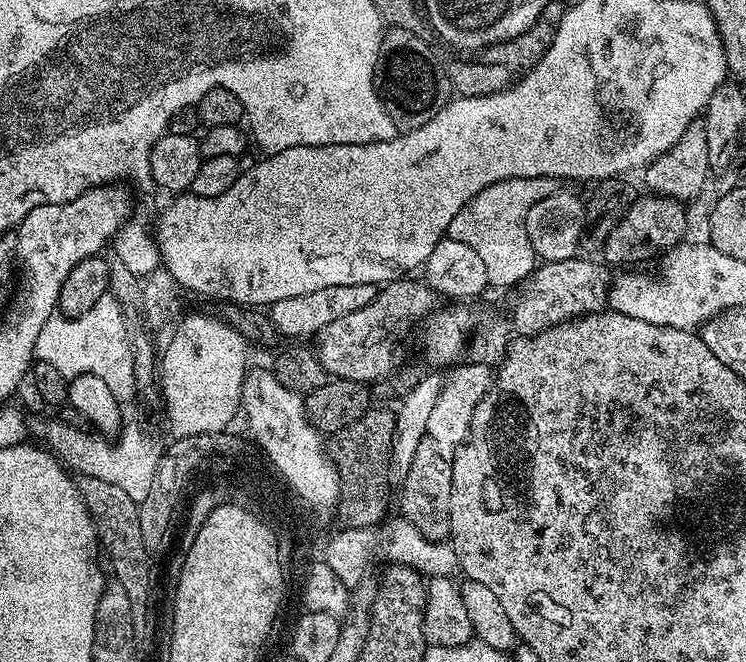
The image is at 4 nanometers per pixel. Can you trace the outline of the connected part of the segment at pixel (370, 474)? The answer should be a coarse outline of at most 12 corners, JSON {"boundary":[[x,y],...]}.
{"boundary":[[369,410],[330,440],[338,512],[379,525],[394,416]]}

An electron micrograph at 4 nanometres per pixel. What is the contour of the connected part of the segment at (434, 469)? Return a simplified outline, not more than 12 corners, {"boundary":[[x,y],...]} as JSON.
{"boundary":[[424,436],[400,512],[427,540],[450,526],[452,461]]}

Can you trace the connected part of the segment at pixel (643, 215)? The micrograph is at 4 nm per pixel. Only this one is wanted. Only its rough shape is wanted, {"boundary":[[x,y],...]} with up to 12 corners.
{"boundary":[[637,195],[610,230],[605,265],[640,266],[688,232],[685,205]]}

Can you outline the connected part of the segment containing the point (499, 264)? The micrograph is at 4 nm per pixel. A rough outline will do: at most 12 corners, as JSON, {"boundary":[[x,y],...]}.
{"boundary":[[546,176],[494,182],[454,214],[447,239],[482,257],[493,289],[538,264],[526,234]]}

